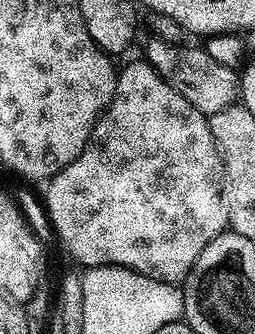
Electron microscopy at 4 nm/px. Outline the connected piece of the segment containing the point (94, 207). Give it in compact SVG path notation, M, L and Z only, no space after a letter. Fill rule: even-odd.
M146 60L131 62L127 67L120 69L115 84L115 95L106 110L99 116L95 128L91 132L91 140L86 148L61 172L57 172L46 183L47 214L51 217L51 226L59 237L59 242L71 253L75 262L80 262L83 268L93 266L123 266L126 270L136 270L139 274L149 276L153 280L179 284L186 279L188 272L193 268L197 256L218 234L228 229L227 199L225 197L225 175L223 173L223 158L219 154L219 147L215 145L215 137L211 131L208 115L202 114L185 96L181 96L149 65Z

